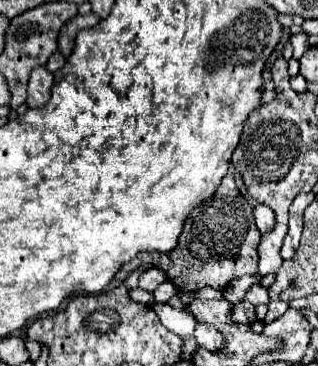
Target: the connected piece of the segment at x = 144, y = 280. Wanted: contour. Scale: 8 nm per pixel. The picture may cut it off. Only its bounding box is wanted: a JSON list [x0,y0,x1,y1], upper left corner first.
[138,269,166,293]

